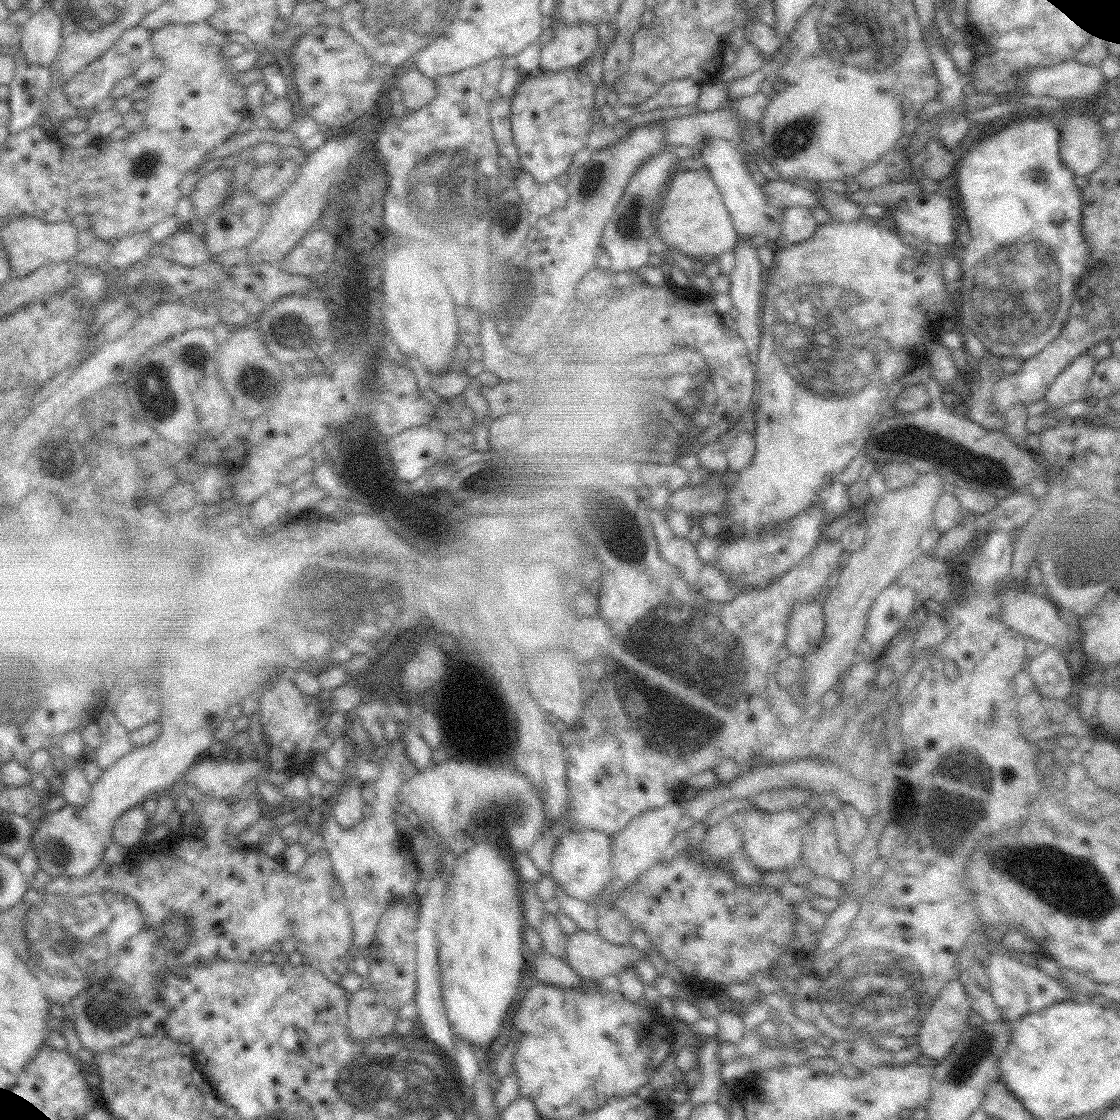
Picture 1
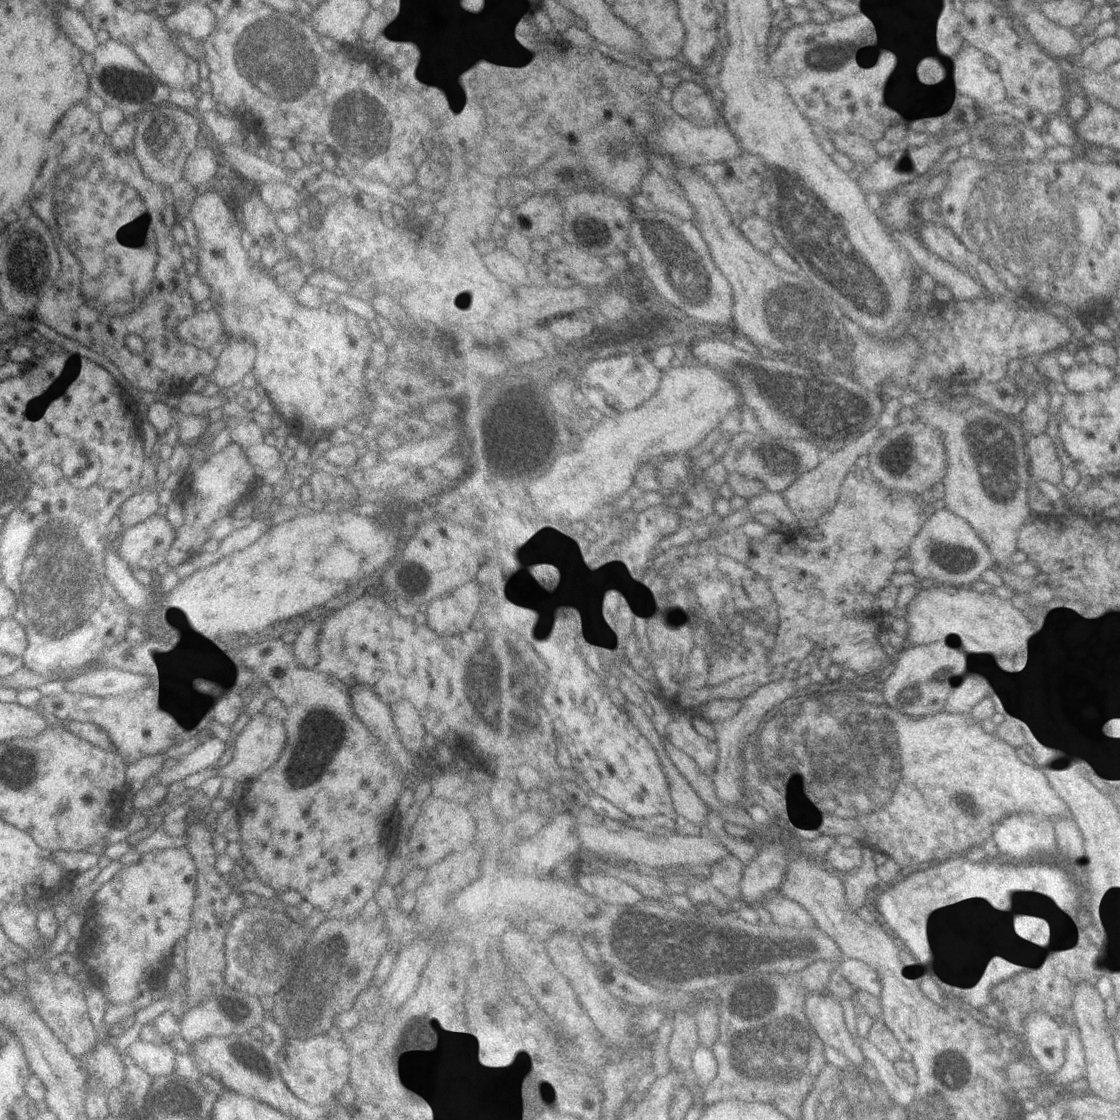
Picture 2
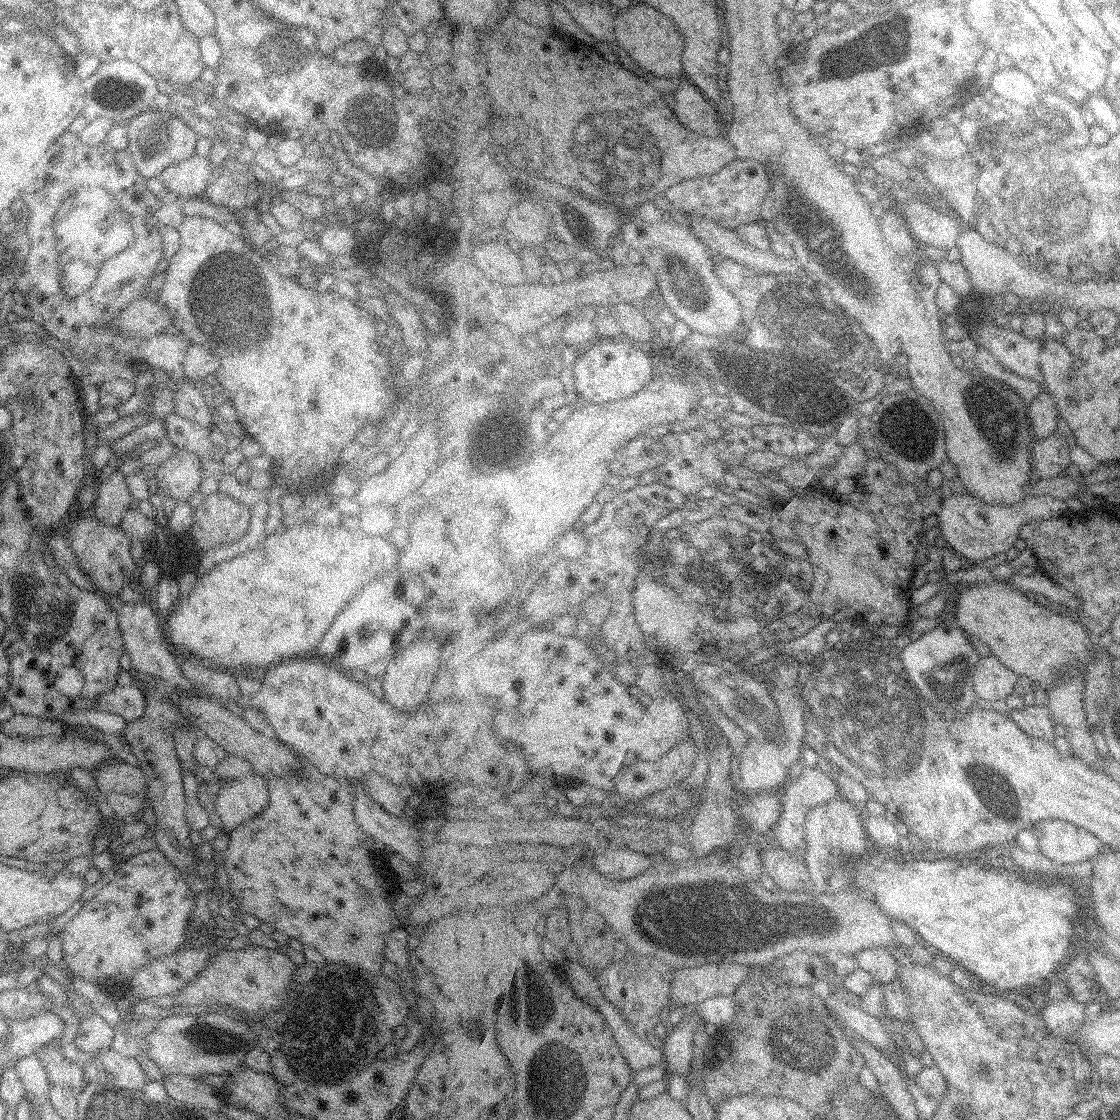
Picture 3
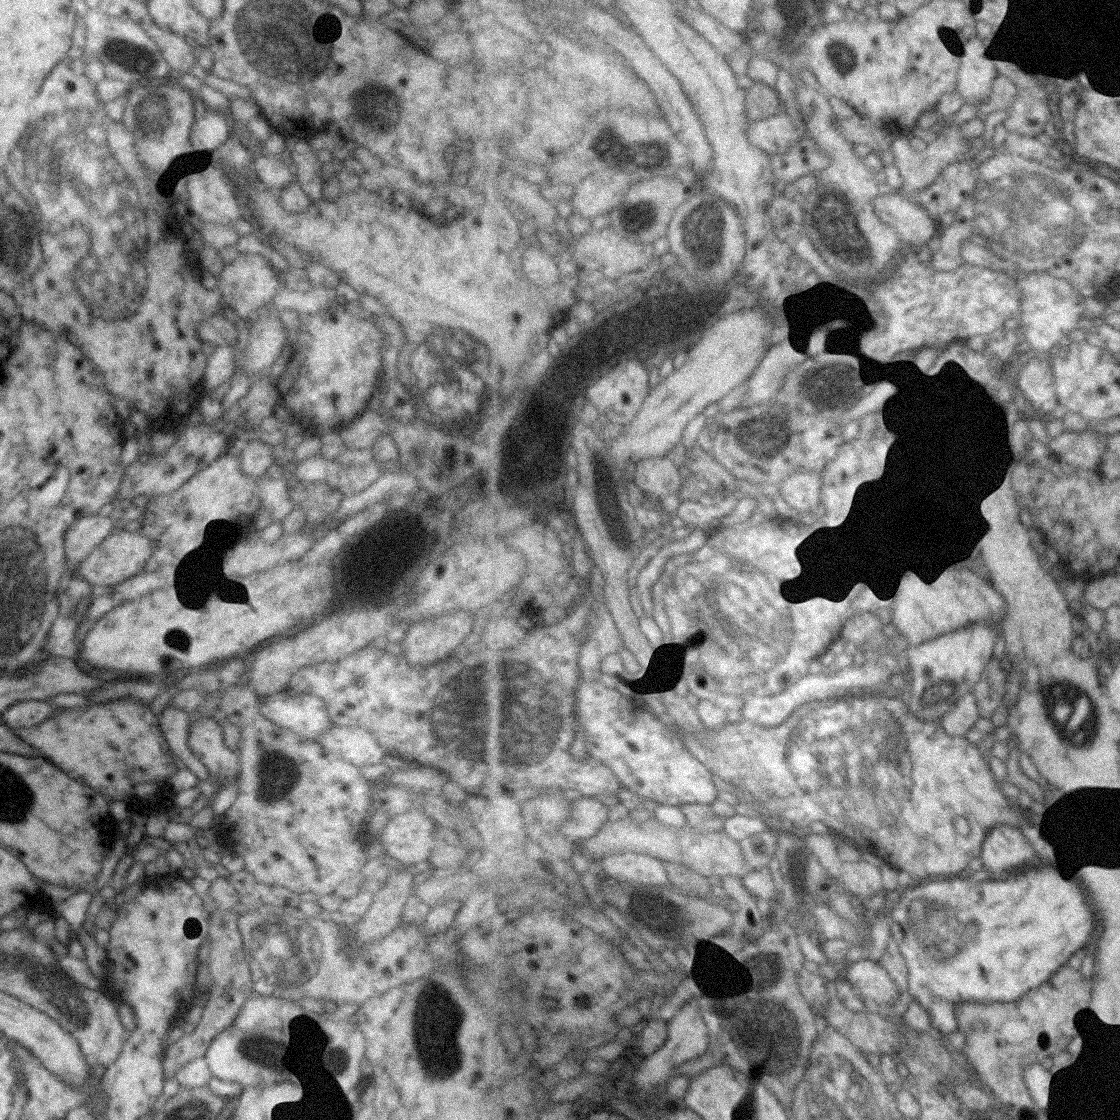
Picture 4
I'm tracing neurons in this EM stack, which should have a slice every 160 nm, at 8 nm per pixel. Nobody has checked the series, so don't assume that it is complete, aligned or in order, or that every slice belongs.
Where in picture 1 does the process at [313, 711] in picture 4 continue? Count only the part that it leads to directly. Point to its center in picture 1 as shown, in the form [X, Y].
[582, 864]

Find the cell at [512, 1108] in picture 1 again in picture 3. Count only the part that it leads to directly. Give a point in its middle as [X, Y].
[128, 702]

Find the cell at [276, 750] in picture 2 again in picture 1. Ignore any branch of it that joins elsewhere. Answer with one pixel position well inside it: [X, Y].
[592, 956]

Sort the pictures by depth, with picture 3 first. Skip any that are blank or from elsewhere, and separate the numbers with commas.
3, 2, 4, 1

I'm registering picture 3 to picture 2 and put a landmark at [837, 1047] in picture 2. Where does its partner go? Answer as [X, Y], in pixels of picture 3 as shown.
[851, 1038]

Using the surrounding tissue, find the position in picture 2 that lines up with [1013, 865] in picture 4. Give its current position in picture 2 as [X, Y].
[1024, 834]

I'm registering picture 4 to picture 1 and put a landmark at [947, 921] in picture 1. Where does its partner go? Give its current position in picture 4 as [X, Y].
[367, 990]

